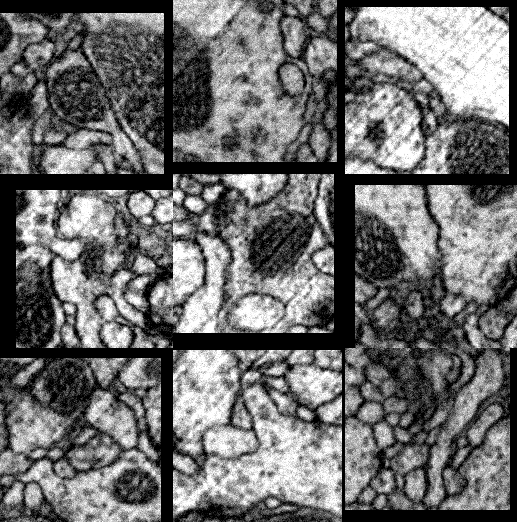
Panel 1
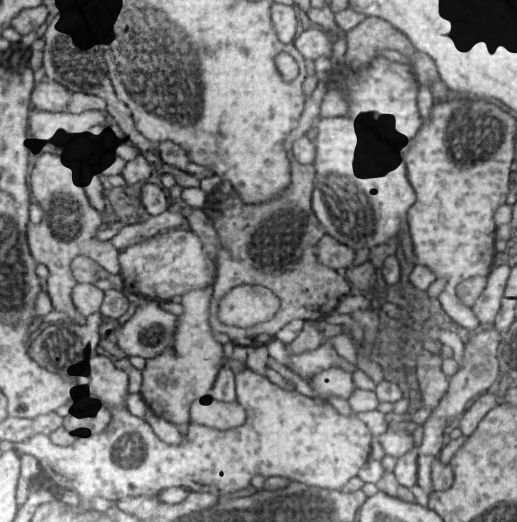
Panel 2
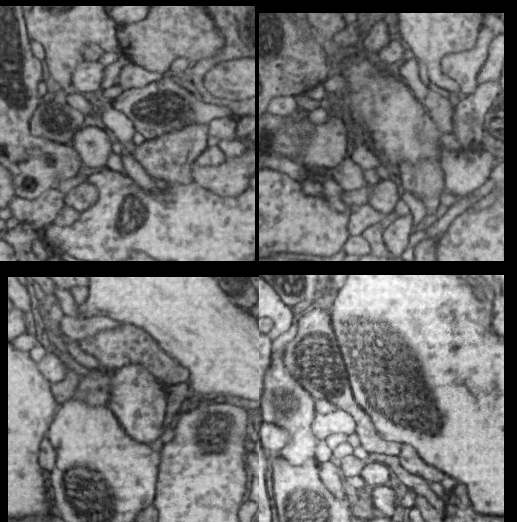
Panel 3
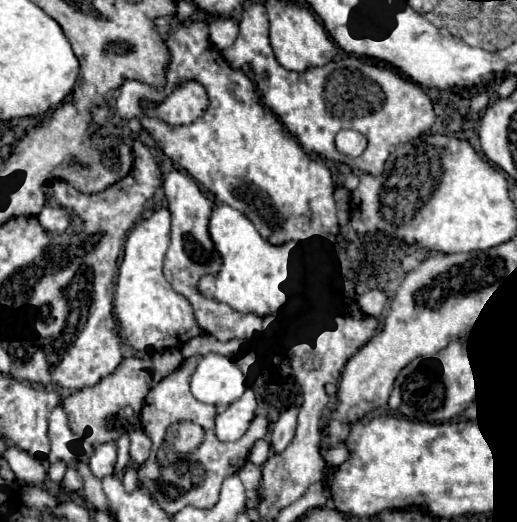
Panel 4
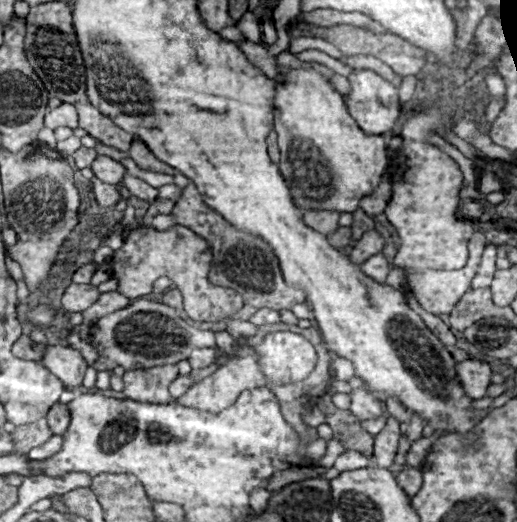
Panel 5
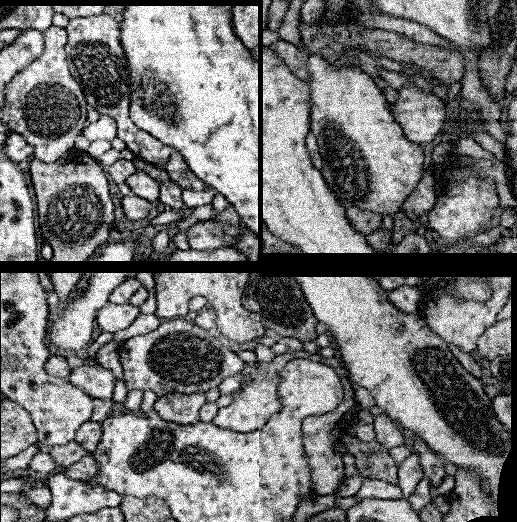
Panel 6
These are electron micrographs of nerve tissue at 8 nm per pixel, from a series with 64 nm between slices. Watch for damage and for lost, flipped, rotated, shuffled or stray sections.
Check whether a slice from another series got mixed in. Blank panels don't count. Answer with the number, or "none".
4

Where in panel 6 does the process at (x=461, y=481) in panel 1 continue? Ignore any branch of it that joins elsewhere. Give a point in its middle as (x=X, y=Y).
(x=433, y=519)

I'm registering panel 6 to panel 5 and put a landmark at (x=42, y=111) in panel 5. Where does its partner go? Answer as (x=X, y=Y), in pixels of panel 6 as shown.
(x=79, y=124)

